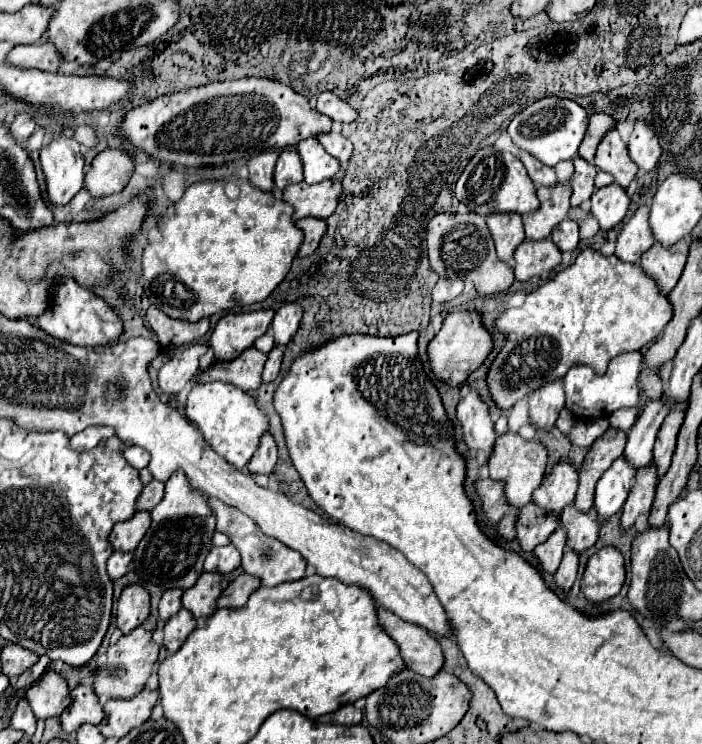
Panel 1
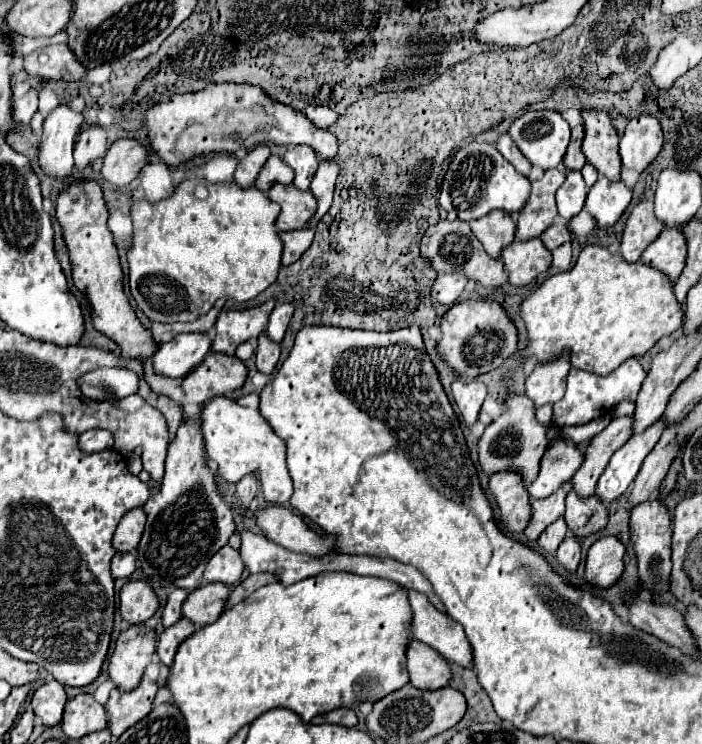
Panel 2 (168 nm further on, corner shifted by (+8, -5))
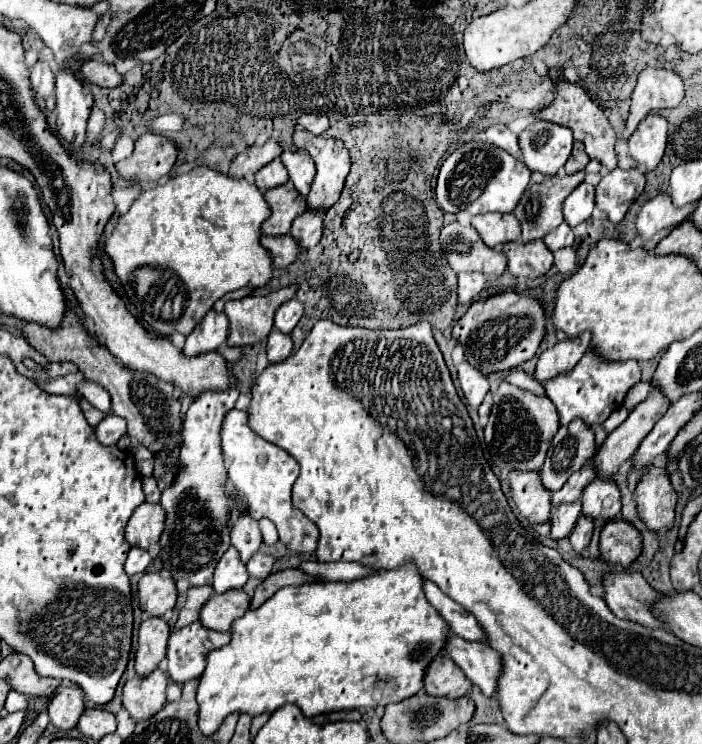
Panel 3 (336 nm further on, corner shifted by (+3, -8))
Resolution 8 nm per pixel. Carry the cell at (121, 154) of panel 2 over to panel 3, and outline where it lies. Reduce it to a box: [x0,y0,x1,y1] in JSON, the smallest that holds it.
[116,134,178,182]

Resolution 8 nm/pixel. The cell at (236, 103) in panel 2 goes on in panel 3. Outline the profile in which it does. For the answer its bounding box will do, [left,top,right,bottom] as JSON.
[294,132,350,210]

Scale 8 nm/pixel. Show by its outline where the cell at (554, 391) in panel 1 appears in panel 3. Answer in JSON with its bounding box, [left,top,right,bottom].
[534,332,592,382]

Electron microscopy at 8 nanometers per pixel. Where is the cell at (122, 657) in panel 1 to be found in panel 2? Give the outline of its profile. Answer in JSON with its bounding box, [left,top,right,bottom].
[109,623,155,691]

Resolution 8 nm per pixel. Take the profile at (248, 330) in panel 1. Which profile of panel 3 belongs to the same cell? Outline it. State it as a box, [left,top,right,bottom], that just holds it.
[224,286,296,346]

